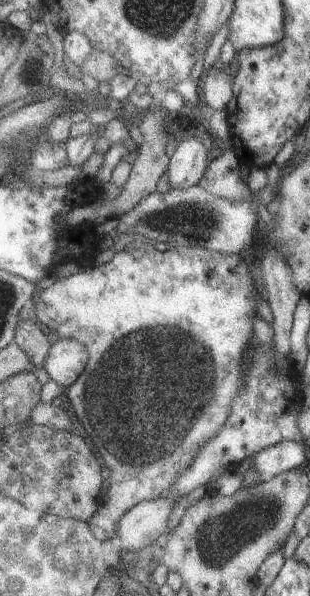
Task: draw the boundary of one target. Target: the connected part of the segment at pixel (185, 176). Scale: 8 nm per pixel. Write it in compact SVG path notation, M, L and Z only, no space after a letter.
M197 138L180 140L167 172L169 186L173 189L185 189L197 185L209 166L207 151Z

